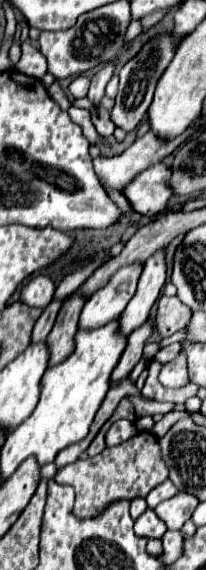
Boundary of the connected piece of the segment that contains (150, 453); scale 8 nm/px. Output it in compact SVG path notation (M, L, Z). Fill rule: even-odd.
M138 432L130 440L114 446L104 448L102 454L86 460L78 460L58 470L54 480L58 484L70 484L76 490L76 506L74 514L78 518L88 518L104 510L104 506L112 500L126 498L132 500L136 496L146 496L158 482L168 478L168 468L160 456L158 440L150 432Z

